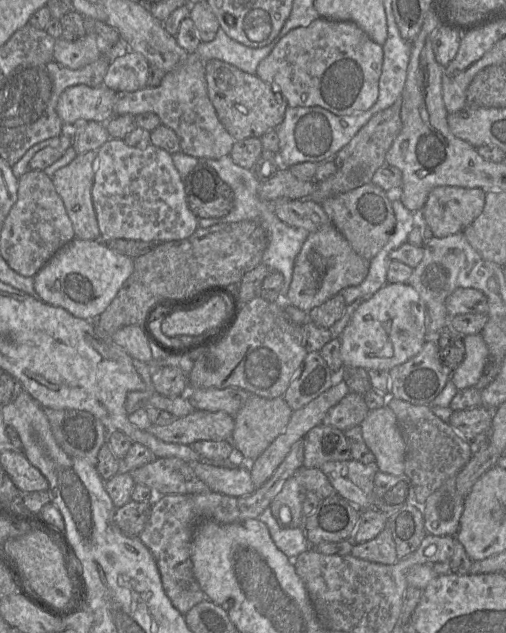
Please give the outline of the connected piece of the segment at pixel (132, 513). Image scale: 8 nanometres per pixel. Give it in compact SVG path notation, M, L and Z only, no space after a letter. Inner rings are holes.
M131 499L116 509L114 522L124 535L138 537L150 517L151 509L150 502L136 502Z

